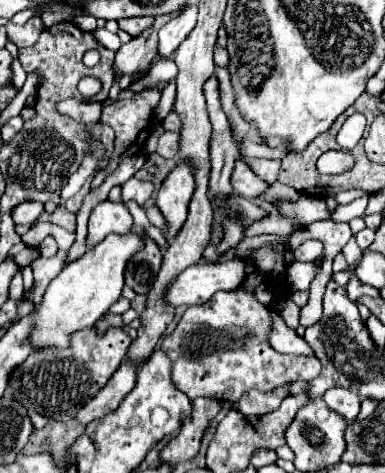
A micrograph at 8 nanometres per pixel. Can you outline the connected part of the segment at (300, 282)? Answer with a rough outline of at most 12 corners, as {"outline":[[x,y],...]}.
{"outline":[[293,262],[285,270],[291,290],[309,290],[313,262]]}

